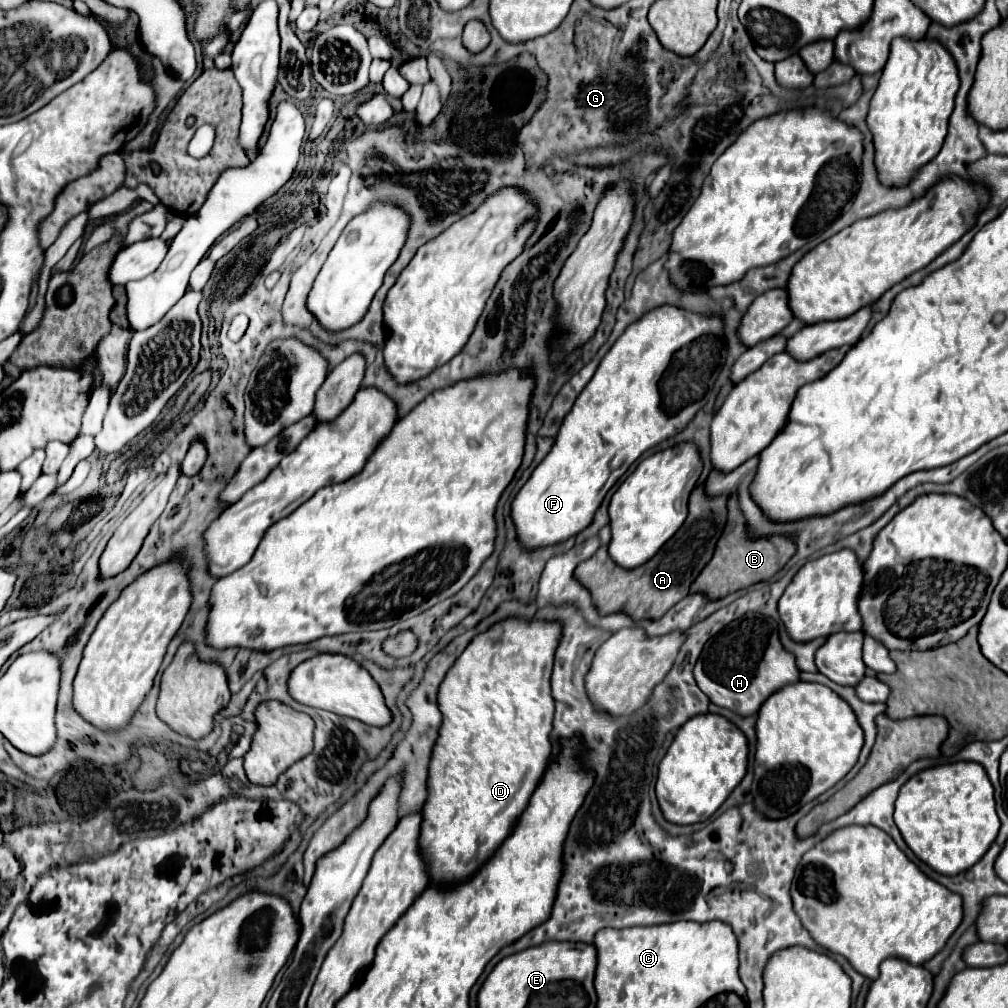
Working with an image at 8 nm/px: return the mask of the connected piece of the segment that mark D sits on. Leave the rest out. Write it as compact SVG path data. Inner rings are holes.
M511 617L511 619L499 621L499 623L491 625L487 631L483 631L471 639L467 649L461 653L459 661L455 661L455 665L447 671L447 677L439 685L439 711L443 713L443 723L441 723L439 739L437 739L437 745L435 745L433 757L431 757L429 781L427 781L429 797L423 805L423 823L421 823L421 839L419 839L421 851L429 863L431 883L439 883L439 885L451 883L453 885L453 883L461 883L461 881L469 879L493 855L493 851L499 847L499 841L503 841L513 831L517 817L527 807L531 793L535 791L539 779L543 777L543 773L547 769L547 759L551 757L551 737L549 735L553 729L551 723L553 723L553 711L555 711L549 679L551 679L551 669L553 669L553 655L559 645L559 639L561 639L561 627L563 625L559 625L559 621L541 621L541 619L527 621L527 619Z

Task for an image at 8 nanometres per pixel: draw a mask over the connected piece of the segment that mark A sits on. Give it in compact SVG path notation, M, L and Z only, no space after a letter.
M705 485L695 487L689 499L689 515L681 525L679 533L651 557L651 561L643 563L635 569L619 567L607 551L607 545L601 545L593 557L579 563L575 577L591 591L595 605L603 615L625 611L635 621L639 619L659 619L663 617L677 601L681 601L691 583L703 571L703 567L711 561L715 543L721 537L727 521L727 495L707 495Z

